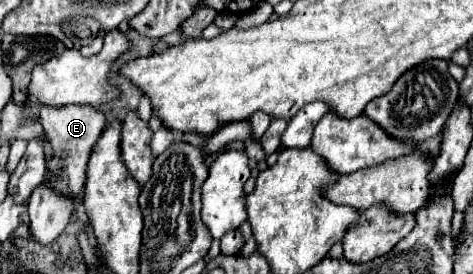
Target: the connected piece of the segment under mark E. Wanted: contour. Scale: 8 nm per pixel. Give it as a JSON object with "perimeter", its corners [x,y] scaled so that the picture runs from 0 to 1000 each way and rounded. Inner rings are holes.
{"perimeter":[[[87,387],[82,438],[112,540],[112,577],[99,599],[95,650],[125,701],[167,723],[175,708],[175,642],[184,613],[184,569],[192,562],[192,540],[201,533],[205,504],[214,496],[226,453],[218,409],[188,387]]]}

